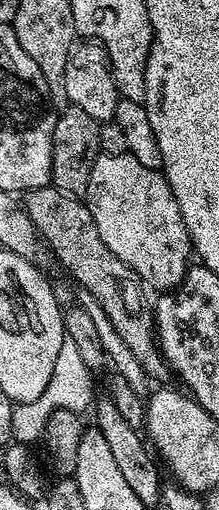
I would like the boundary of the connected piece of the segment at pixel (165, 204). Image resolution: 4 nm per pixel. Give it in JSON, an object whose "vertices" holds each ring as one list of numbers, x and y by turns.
{"vertices":[[130,152,118,156,98,155,91,166,91,182,87,182,83,200,89,206,89,213,95,218,99,238,107,242,107,250,111,250,111,254,115,254,119,262,135,270,142,284,150,289,161,288,157,290,176,290,181,287,181,281,191,267,191,241,183,222,183,214,179,210,179,202,175,202,171,186,158,169,143,166,143,162,139,162,139,158,135,158]]}

